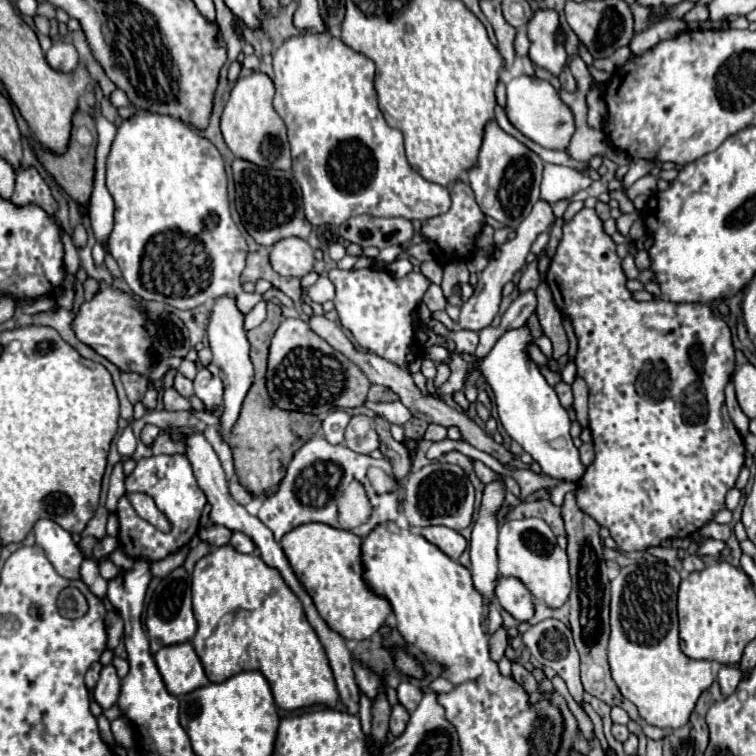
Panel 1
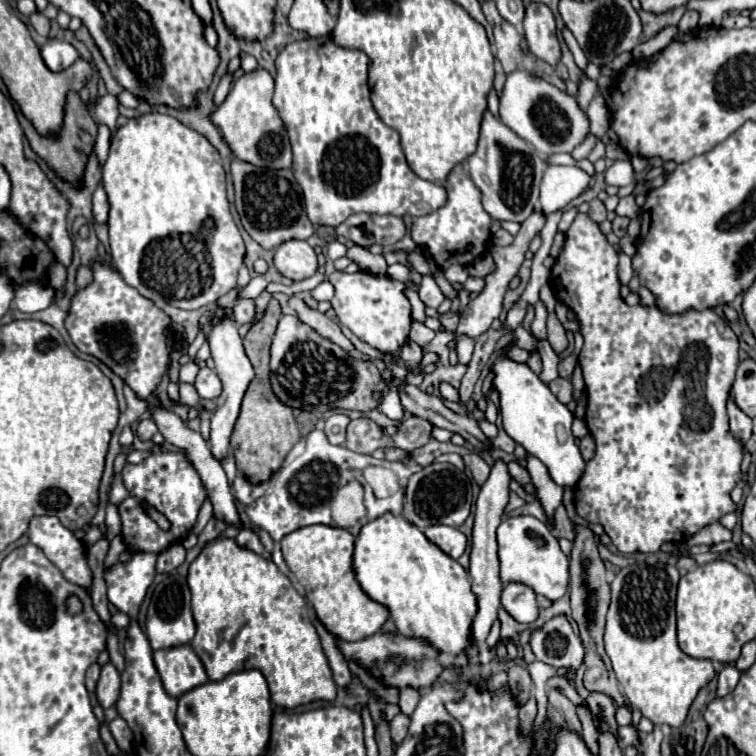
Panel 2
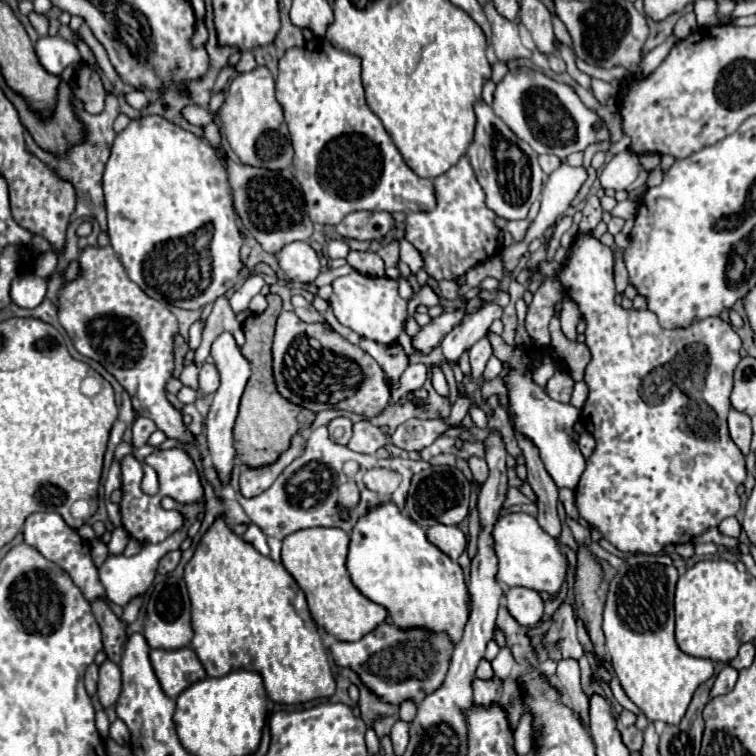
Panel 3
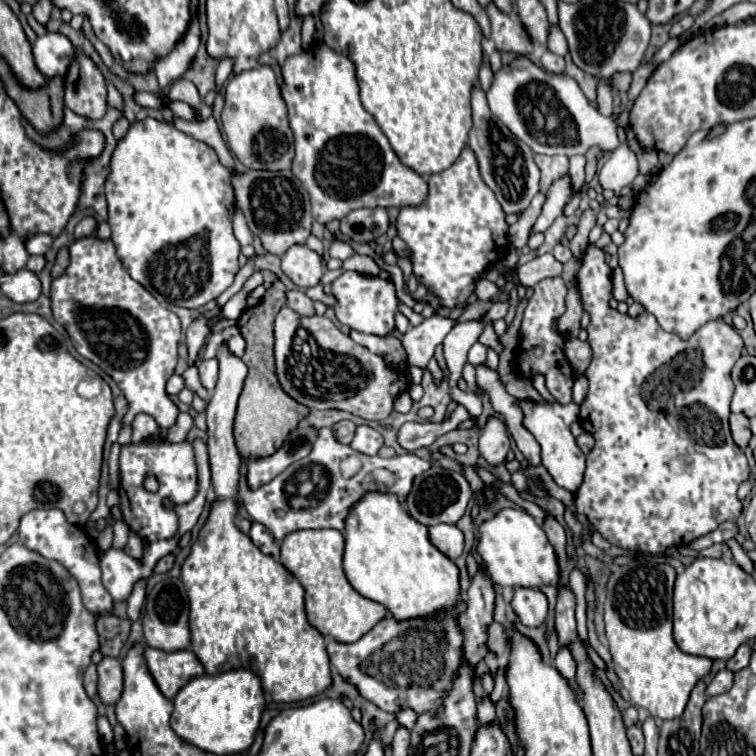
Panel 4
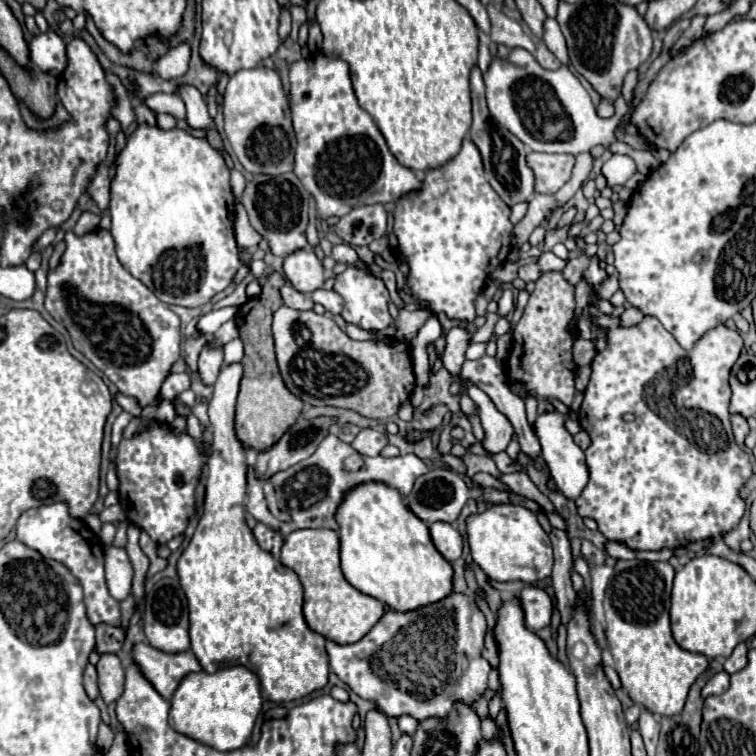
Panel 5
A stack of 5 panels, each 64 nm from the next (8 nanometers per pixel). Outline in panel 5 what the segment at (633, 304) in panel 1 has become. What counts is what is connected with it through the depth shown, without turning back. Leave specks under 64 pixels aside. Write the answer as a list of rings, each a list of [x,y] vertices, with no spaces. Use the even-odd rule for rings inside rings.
[[[592,256],[592,258],[590,258],[590,266],[588,266],[586,272],[584,272],[584,280],[586,280],[592,288],[598,288],[606,278],[608,278],[608,274],[606,274],[606,270],[600,266],[598,256]],[[590,300],[588,310],[592,314],[592,326],[590,326],[590,330],[594,334],[592,342],[596,344],[596,332],[604,330],[606,332],[606,348],[596,350],[596,356],[592,360],[592,376],[590,376],[590,382],[586,386],[586,392],[584,392],[584,402],[582,402],[580,410],[578,410],[578,420],[582,424],[582,428],[592,438],[592,444],[586,450],[586,464],[588,464],[590,480],[588,480],[586,488],[582,490],[582,494],[576,498],[578,514],[582,518],[588,516],[588,518],[596,520],[598,530],[608,540],[620,542],[620,544],[628,546],[630,550],[654,550],[654,552],[658,552],[662,548],[676,550],[676,548],[682,548],[682,546],[686,546],[690,542],[696,542],[696,540],[710,538],[710,536],[732,530],[740,522],[740,518],[744,516],[744,510],[746,510],[744,500],[738,498],[738,488],[752,476],[752,466],[750,466],[748,454],[734,442],[732,428],[730,428],[730,412],[728,412],[728,400],[732,396],[728,376],[730,376],[730,370],[732,370],[734,362],[738,360],[740,350],[744,346],[742,336],[736,330],[720,324],[720,326],[712,328],[712,332],[706,332],[690,350],[684,350],[678,344],[678,340],[668,330],[664,330],[664,326],[654,316],[644,316],[644,320],[640,324],[626,328],[626,326],[620,324],[620,318],[600,312],[596,308],[596,300]],[[626,414],[632,414],[634,420],[624,420]]]

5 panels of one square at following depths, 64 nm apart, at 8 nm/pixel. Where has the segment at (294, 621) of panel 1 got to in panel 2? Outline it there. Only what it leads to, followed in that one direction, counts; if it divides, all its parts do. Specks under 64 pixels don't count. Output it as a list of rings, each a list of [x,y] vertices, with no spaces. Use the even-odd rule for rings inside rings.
[[[218,538],[214,544],[208,544],[190,564],[188,586],[192,592],[192,614],[196,622],[196,636],[190,644],[200,656],[210,680],[222,680],[232,672],[256,668],[264,674],[276,706],[296,708],[314,700],[334,702],[338,690],[316,628],[310,624],[306,600],[296,592],[290,578],[280,572],[272,560],[240,548],[230,538]]]

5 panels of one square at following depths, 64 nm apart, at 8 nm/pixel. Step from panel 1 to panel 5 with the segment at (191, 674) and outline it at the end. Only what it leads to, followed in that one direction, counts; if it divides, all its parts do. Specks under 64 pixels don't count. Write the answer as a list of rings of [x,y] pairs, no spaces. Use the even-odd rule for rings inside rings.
[[[136,644],[132,658],[138,662],[144,676],[158,690],[158,694],[166,700],[172,698],[172,692],[176,692],[176,684],[180,684],[180,680],[184,680],[188,672],[202,670],[192,650],[166,654],[152,648],[150,644]]]

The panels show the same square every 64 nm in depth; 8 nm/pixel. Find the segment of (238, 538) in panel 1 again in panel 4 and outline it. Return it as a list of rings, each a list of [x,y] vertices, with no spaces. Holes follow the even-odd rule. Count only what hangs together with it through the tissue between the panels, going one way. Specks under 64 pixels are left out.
[[[252,522],[252,528],[250,528],[248,536],[250,536],[250,540],[252,540],[264,554],[272,554],[274,550],[278,550],[278,546],[276,546],[274,538],[270,536],[270,532],[268,532],[262,524],[258,524],[258,522]]]

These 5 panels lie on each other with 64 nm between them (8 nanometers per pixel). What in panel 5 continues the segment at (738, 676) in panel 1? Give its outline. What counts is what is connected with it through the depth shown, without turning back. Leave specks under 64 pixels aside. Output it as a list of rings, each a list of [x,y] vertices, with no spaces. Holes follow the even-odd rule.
[[[718,672],[718,674],[716,674],[714,678],[710,678],[708,684],[702,688],[702,698],[712,696],[712,694],[720,694],[720,692],[728,690],[728,684],[730,684],[730,674]]]

